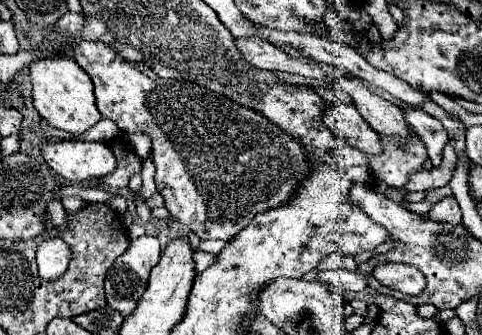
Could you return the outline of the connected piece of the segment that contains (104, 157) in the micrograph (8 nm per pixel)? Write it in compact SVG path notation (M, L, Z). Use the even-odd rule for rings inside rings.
M47 142L43 144L43 158L57 176L75 184L99 182L117 168L117 160L105 142Z

